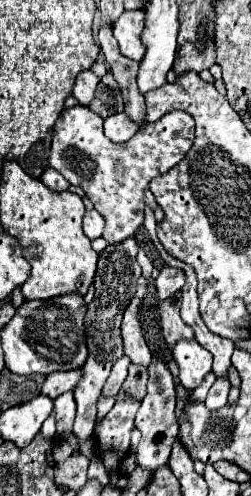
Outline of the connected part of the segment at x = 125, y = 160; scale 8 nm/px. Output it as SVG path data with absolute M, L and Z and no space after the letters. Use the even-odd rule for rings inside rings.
M87 106L63 110L53 132L49 166L59 170L69 184L81 186L95 210L105 218L103 238L109 244L119 244L133 238L143 224L145 190L155 176L173 168L193 144L195 122L187 112L167 112L157 124L147 124L131 140L117 144L103 134L103 118Z

